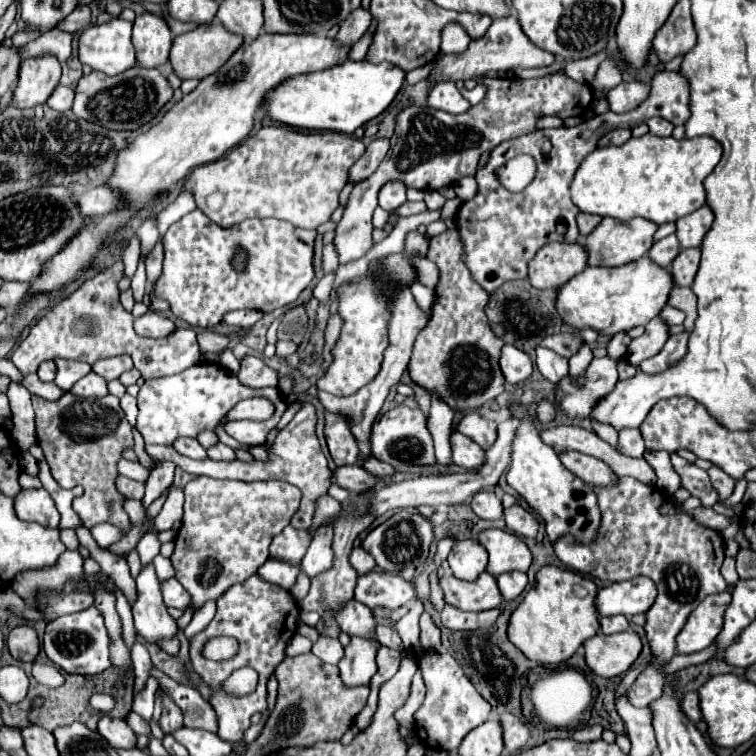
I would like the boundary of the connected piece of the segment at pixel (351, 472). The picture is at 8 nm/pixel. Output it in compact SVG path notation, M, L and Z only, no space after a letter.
M346 465L346 467L338 467L334 471L334 483L338 483L340 487L348 489L350 493L358 495L358 493L364 493L368 489L374 489L382 483L382 479L378 479L376 475L368 473L366 469L358 467L358 465Z

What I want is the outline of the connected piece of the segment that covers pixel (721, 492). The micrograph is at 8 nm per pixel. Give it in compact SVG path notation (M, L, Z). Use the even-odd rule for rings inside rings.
M710 467L710 469L708 469L708 475L710 475L710 479L712 479L714 489L718 491L718 499L720 499L720 501L728 499L728 497L732 495L732 491L734 491L734 479L728 477L722 469L716 469L716 467Z

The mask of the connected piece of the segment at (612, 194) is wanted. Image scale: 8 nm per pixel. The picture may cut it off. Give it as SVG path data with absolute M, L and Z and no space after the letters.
M646 133L642 137L630 137L620 147L598 147L584 157L570 183L570 193L582 213L620 221L630 221L640 215L662 225L690 215L706 203L702 181L712 173L718 161L720 145L710 137L676 141L674 137L662 139Z

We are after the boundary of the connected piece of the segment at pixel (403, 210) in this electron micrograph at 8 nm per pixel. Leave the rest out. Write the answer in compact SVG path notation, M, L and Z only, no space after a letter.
M406 201L404 205L400 205L398 209L394 209L392 213L394 215L398 215L398 217L406 217L406 215L416 215L416 213L422 213L422 211L426 211L428 207L426 207L426 203L424 201L420 201L420 203L410 203L410 201Z

